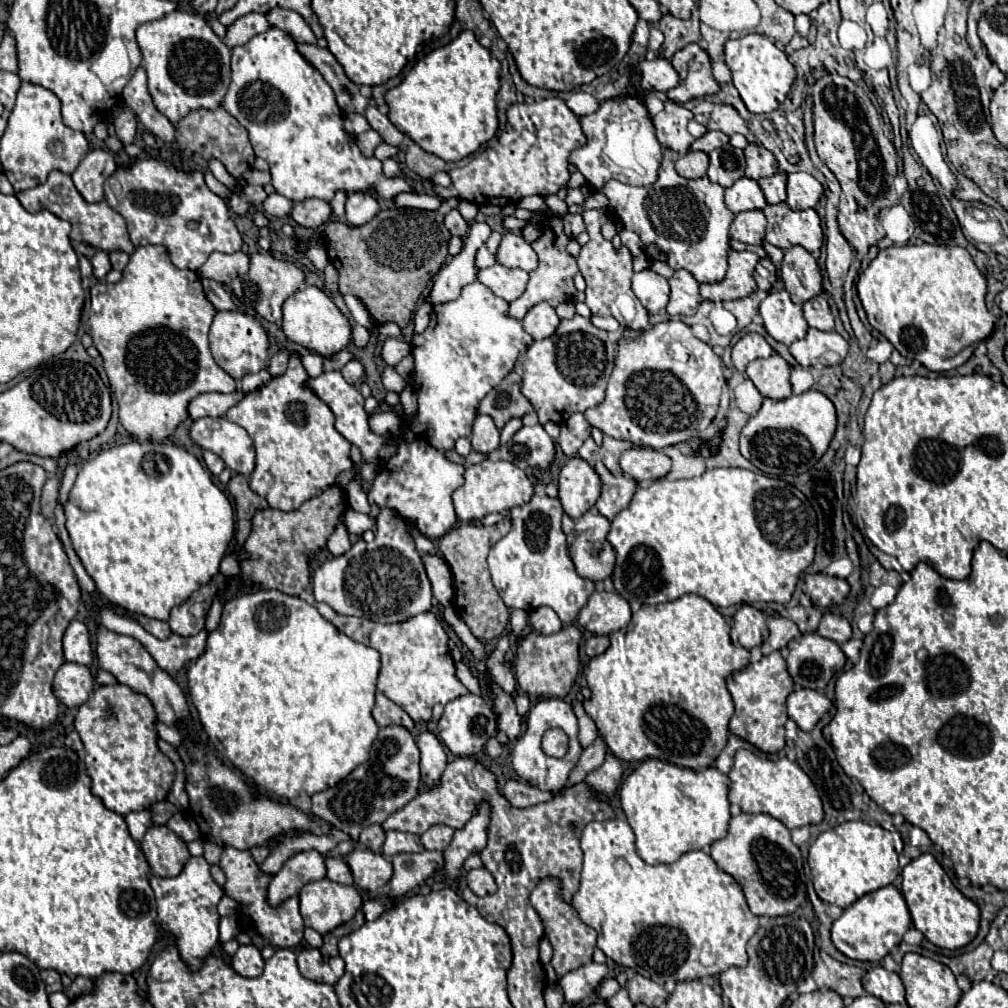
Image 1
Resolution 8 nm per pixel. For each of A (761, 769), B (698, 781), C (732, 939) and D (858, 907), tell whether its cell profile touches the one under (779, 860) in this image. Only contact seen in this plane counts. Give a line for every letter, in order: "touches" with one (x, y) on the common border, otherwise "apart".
A: touches (771, 816)
B: touches (725, 835)
C: touches (737, 884)
D: apart

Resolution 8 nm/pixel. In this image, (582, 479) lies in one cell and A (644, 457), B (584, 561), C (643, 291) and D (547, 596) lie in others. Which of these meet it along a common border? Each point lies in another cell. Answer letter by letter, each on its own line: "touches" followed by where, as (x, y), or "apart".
A: apart
B: touches (584, 512)
C: apart
D: touches (561, 505)

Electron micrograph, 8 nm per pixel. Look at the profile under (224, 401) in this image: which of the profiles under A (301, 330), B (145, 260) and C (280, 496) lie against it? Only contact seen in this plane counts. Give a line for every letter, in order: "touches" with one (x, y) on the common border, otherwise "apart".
A: apart
B: touches (206, 392)
C: touches (234, 404)

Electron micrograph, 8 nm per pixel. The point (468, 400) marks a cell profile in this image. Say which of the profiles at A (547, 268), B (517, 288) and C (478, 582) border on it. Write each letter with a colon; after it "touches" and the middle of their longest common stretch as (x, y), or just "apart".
A: touches (510, 314)
B: touches (492, 290)
C: touches (448, 531)

